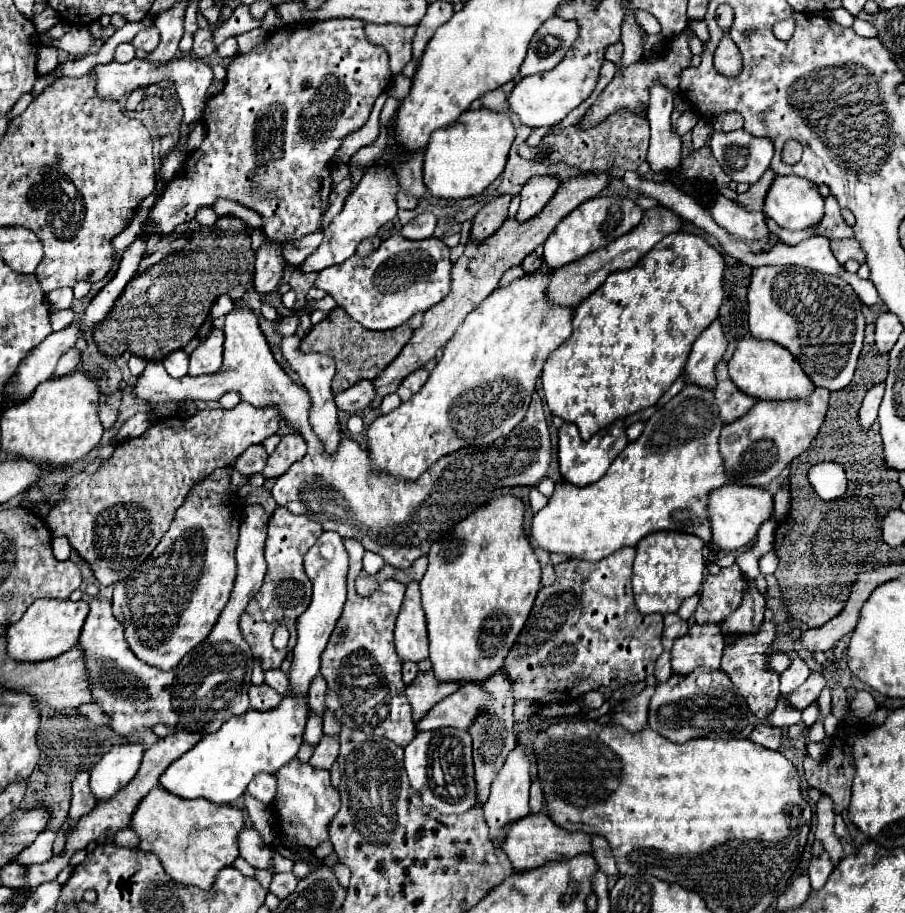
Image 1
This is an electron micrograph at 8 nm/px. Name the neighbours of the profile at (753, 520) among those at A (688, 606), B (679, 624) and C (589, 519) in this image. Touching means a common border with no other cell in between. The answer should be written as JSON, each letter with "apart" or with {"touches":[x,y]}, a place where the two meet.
{"A":"apart","B":"apart","C":{"touches":[708,510]}}

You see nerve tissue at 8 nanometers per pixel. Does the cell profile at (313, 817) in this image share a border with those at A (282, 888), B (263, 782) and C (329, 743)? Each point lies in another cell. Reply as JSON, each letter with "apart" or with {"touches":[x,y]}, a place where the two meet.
{"A":"apart","B":{"touches":[276,790]},"C":{"touches":[317,767]}}

